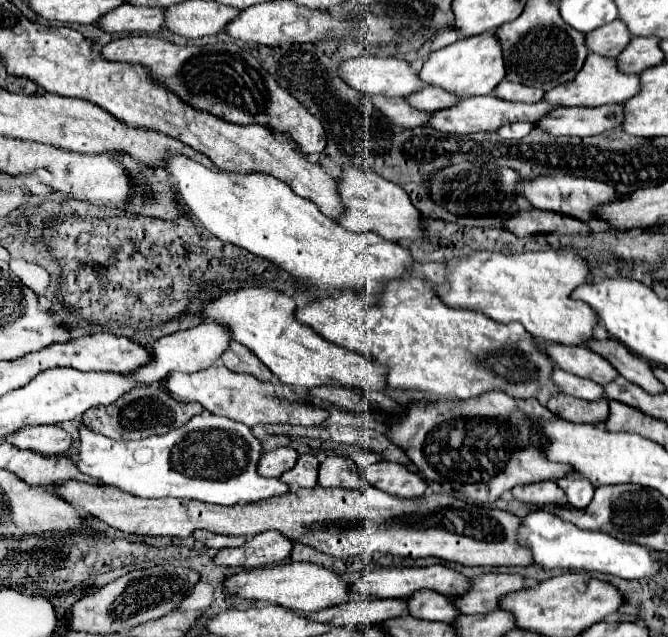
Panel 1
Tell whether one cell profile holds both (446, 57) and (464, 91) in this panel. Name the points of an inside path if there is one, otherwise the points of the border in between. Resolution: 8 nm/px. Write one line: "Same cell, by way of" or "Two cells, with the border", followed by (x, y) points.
Same cell, by way of (467, 76)

